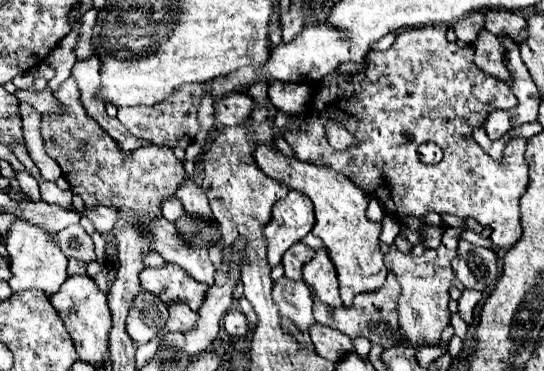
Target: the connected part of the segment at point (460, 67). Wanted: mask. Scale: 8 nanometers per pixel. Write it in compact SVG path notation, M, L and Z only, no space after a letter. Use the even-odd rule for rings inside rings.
M434 24L428 28L408 28L398 34L396 42L388 50L372 50L368 54L368 64L364 70L356 74L340 74L338 70L334 70L328 76L324 76L324 80L320 80L320 84L316 84L314 88L316 92L312 112L298 116L298 120L302 122L300 128L294 126L294 122L290 122L284 130L284 140L294 150L294 158L326 162L336 172L348 176L368 196L378 198L384 206L384 212L402 222L400 236L404 236L412 246L424 242L426 224L412 230L404 224L404 218L424 218L430 210L434 210L440 214L454 214L464 220L472 218L478 224L492 230L492 246L510 248L522 234L518 202L528 184L528 164L524 160L526 140L508 140L504 156L500 160L494 160L474 142L472 130L480 128L492 110L514 108L518 100L508 84L476 68L476 64L472 62L472 46L460 48L458 44L448 42L446 30L448 26L444 24ZM330 120L342 124L356 138L356 146L346 150L334 150L326 138L326 124ZM422 142L438 144L444 152L442 162L438 162L436 166L422 164L416 152Z

